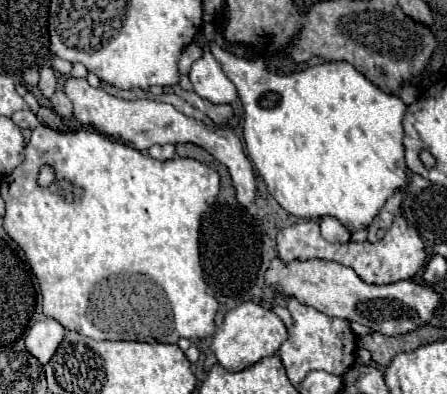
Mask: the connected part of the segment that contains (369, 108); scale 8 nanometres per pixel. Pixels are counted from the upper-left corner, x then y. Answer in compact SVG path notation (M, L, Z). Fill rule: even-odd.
M211 20L203 22L203 34L215 60L223 66L227 78L235 84L239 100L243 102L245 122L243 138L257 172L265 180L269 194L297 218L333 216L349 230L369 226L377 210L385 204L389 194L405 186L407 168L403 158L403 114L405 104L399 96L385 94L359 74L349 62L323 62L293 74L269 72L263 60L239 58L215 44L215 26Z

